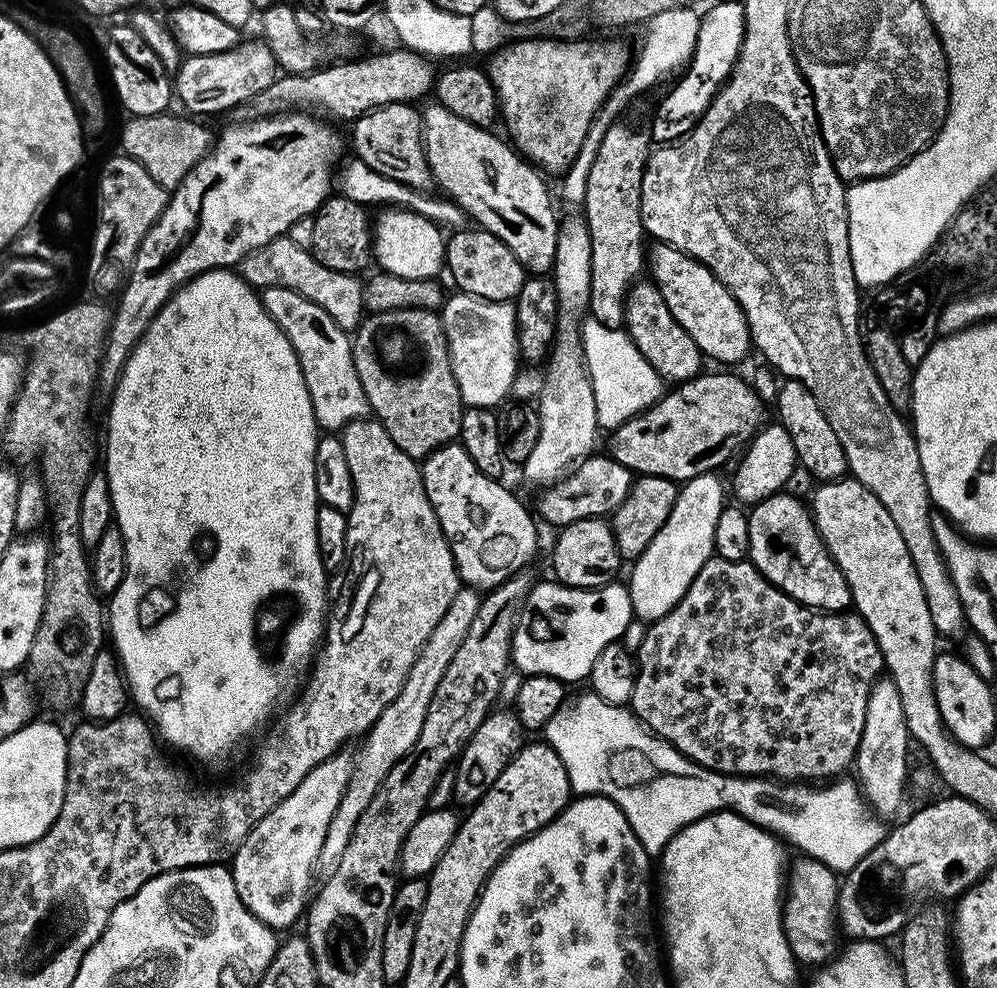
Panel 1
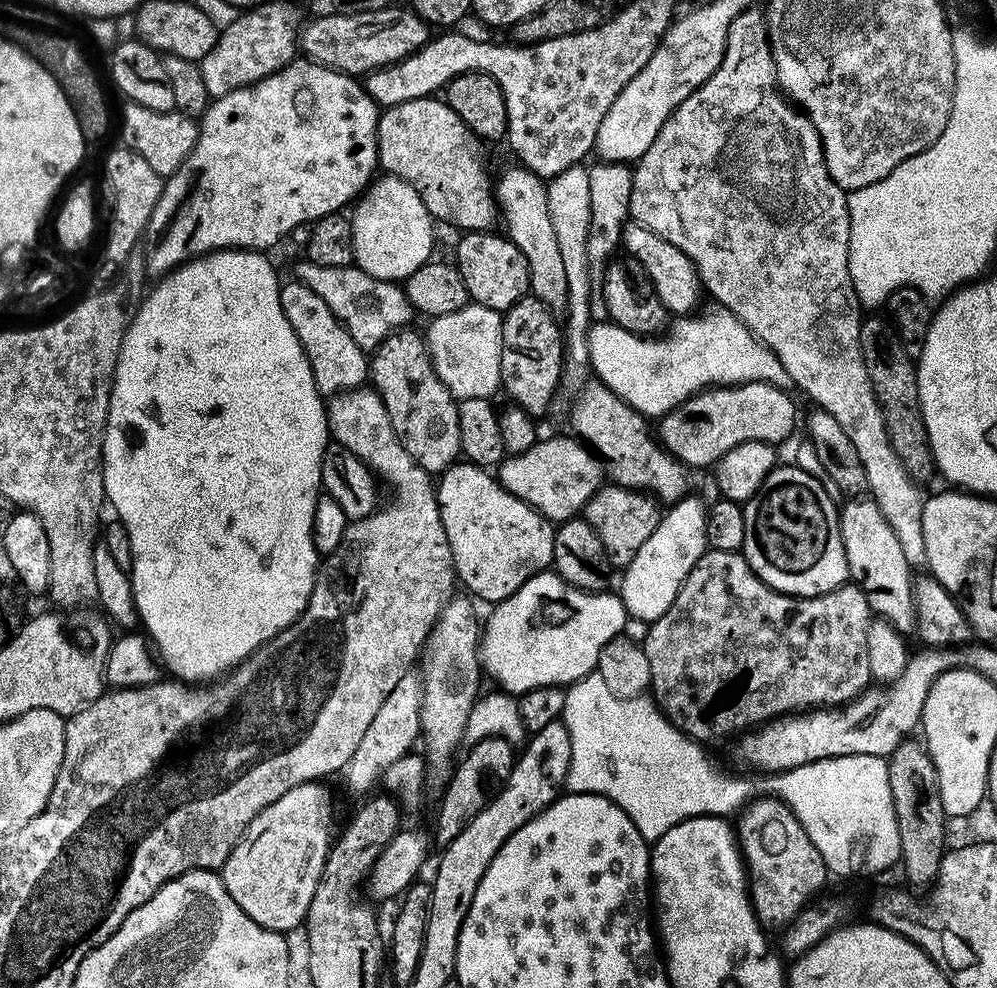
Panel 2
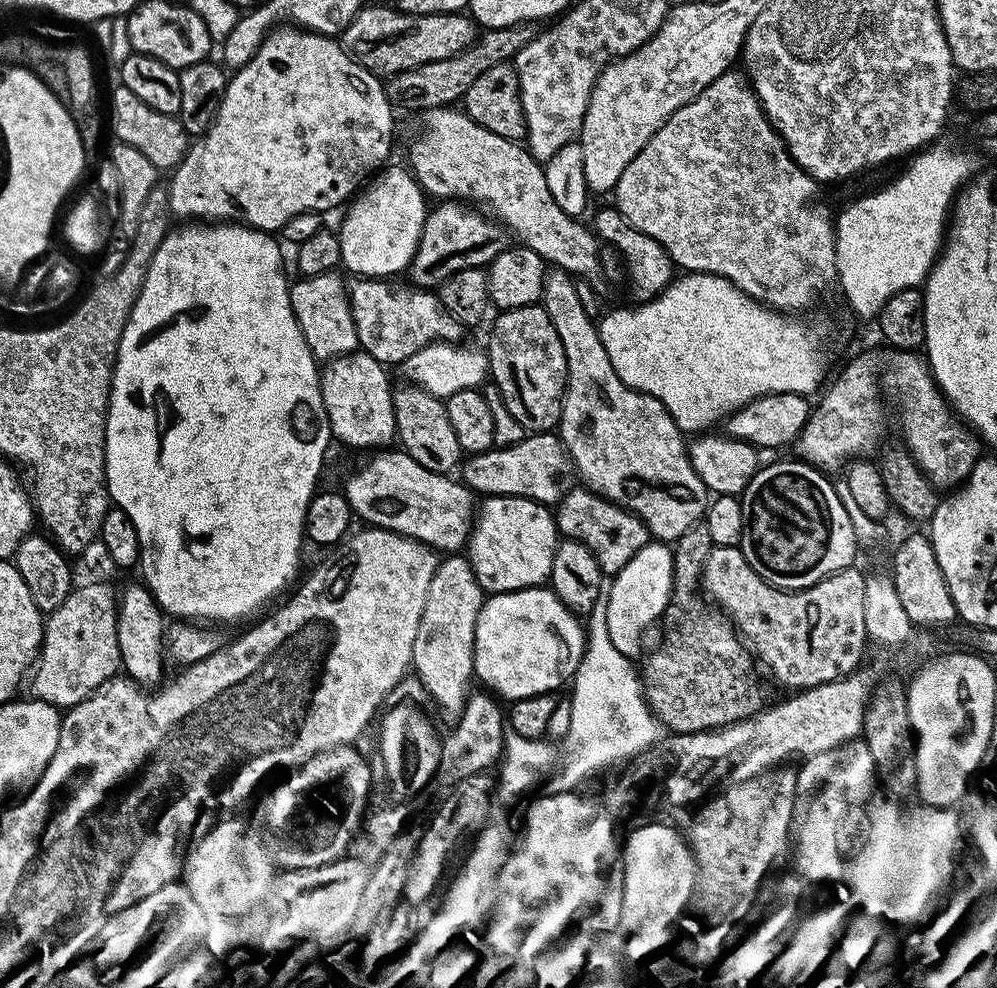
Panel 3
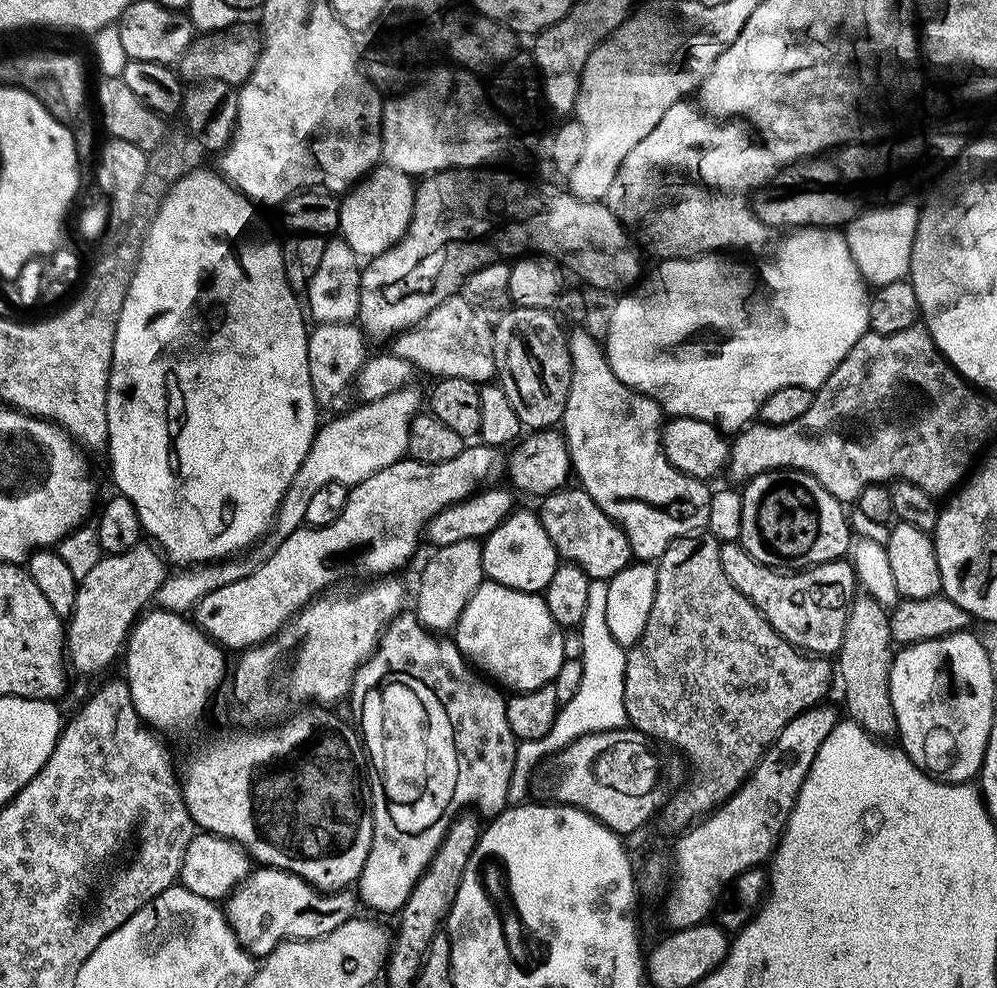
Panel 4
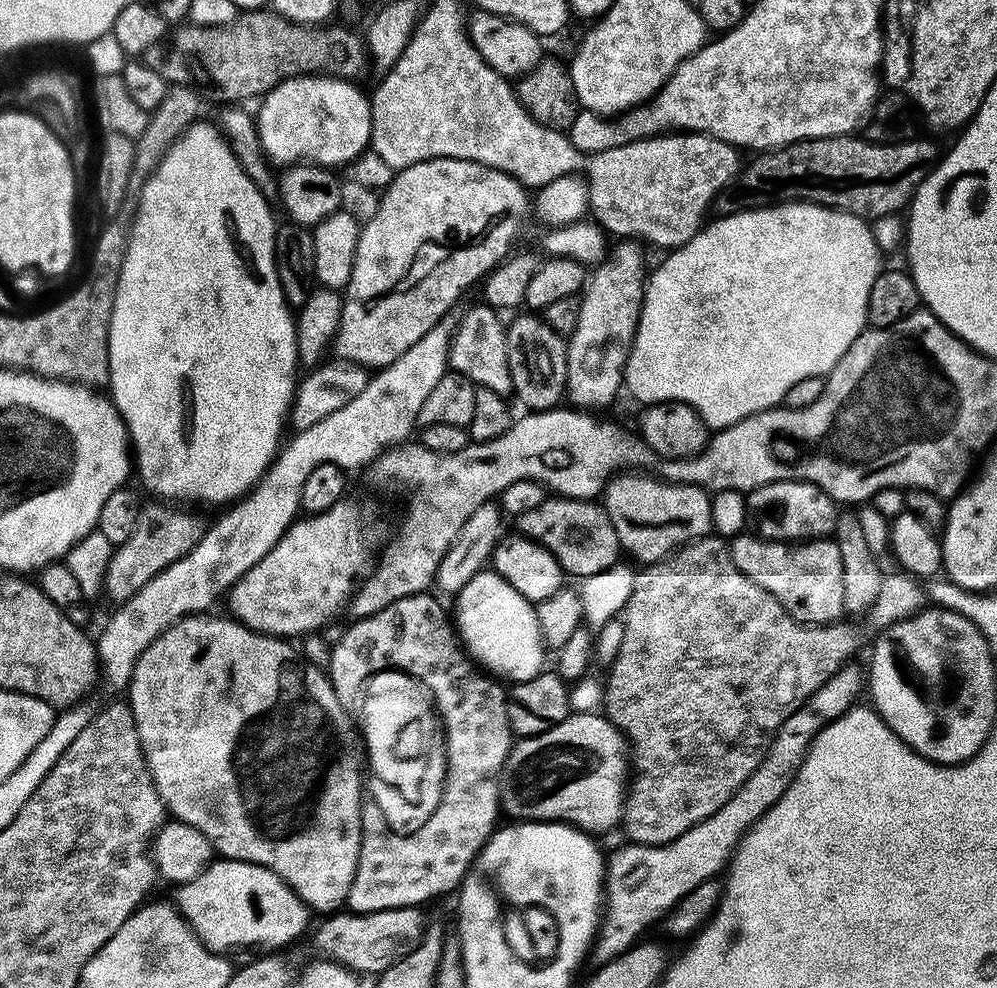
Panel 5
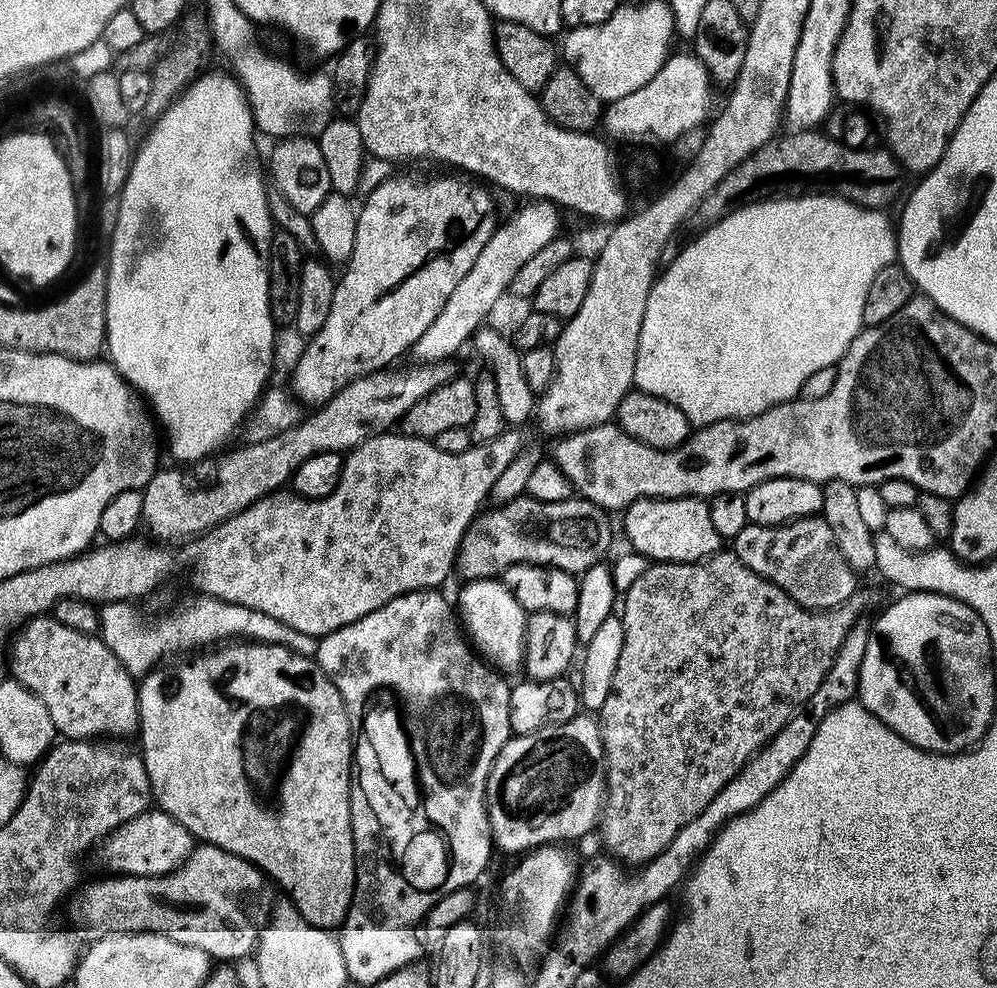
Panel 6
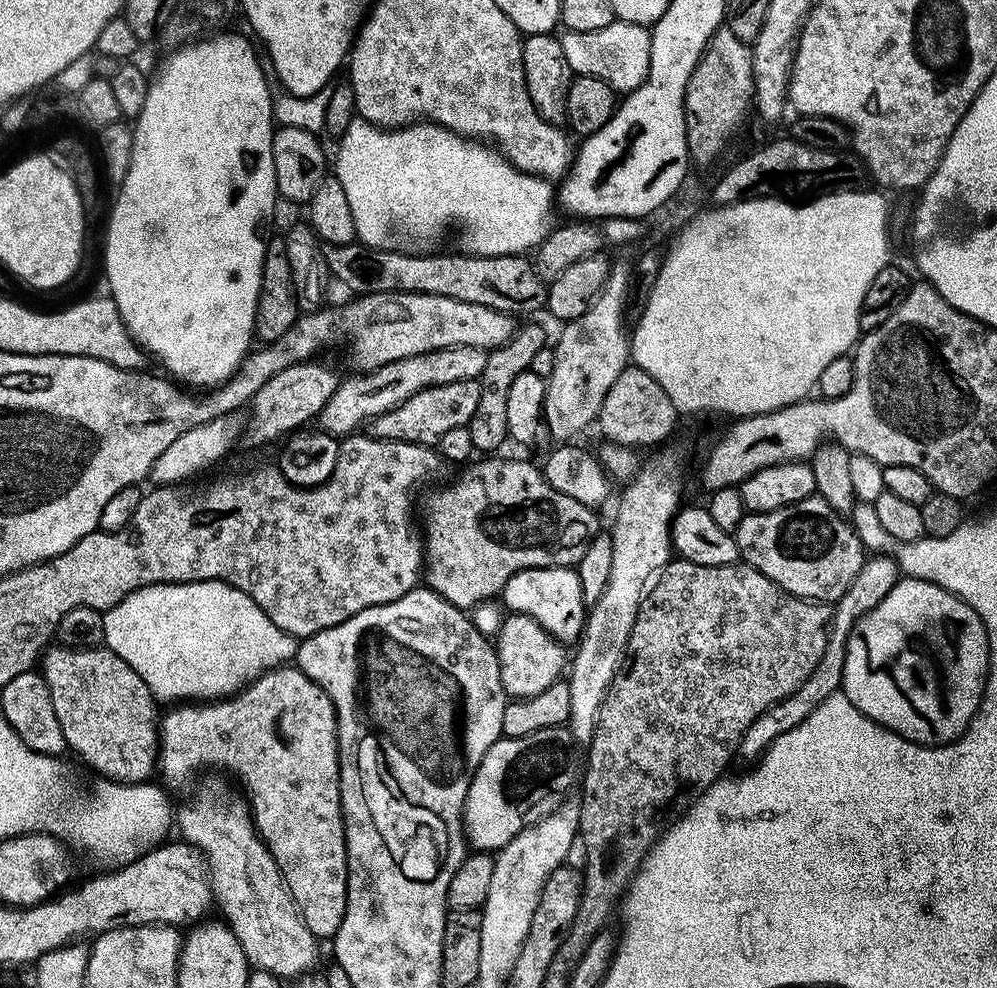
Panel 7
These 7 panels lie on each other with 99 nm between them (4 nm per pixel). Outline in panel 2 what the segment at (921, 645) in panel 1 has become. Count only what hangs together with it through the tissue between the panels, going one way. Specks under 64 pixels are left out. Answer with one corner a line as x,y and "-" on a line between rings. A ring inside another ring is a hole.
870,498
849,499
840,511
840,533
846,550
849,577
867,594
875,615
892,623
901,634
915,631
912,566
906,562
902,546
889,522

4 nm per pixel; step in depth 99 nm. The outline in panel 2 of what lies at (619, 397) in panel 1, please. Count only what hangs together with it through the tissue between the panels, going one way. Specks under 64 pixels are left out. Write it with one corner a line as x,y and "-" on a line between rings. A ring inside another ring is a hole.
712,306
700,317
689,314
673,319
663,336
664,340
658,340
636,335
611,322
593,323
588,331
591,371
645,417
661,418
696,393
717,385
789,383
782,362
729,308

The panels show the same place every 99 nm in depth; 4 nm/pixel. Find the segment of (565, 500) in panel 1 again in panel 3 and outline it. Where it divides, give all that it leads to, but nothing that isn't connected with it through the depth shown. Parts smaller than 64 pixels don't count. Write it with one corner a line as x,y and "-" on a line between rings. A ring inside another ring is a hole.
551,431
525,435
524,440
508,448
493,446
488,452
469,455
463,461
463,468
463,483
473,493
480,492
484,496
521,496
549,506
559,504
560,499
578,480
567,448
559,435

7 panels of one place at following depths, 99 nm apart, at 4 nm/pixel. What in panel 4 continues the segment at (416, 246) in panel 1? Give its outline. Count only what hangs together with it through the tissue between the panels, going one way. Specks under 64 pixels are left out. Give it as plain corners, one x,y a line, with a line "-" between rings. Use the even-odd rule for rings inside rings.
380,164
340,200
338,232
360,258
380,256
404,236
413,214
415,183
406,173

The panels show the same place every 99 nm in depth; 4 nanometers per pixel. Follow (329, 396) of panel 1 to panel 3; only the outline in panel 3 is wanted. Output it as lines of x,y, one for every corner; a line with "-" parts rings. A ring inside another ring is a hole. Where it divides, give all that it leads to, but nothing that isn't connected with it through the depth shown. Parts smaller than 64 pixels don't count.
335,271
300,278
289,287
290,306
294,310
294,318
306,338
306,346
310,346
317,361
327,362
339,356
349,356
360,348
358,334
354,326
354,318
348,301
348,288
344,280

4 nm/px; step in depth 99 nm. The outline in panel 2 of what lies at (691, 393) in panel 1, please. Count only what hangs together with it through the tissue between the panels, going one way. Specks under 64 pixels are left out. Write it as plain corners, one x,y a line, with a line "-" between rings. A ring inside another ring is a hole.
768,383
717,385
696,393
659,419
657,437
685,467
713,467
742,442
762,441
773,446
784,441
796,426
796,406
783,387

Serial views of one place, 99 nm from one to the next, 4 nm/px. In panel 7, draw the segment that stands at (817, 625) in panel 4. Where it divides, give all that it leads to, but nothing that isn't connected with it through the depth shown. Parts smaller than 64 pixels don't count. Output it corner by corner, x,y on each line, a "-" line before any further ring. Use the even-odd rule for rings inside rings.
819,494
778,510
748,512
738,522
734,535
743,563
804,600
840,600
866,559
866,549
856,529

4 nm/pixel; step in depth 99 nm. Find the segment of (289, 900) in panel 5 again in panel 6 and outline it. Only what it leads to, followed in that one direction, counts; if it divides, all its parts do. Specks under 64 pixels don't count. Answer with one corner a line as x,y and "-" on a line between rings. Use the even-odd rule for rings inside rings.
200,842
173,872
161,876
105,877
77,887
67,901
68,916
77,929
85,928
96,938
117,936
120,932
160,932
174,938
174,942
202,950
216,962
236,962
232,960
255,953
258,924
248,917
244,896
258,891
266,884
266,877
243,856

